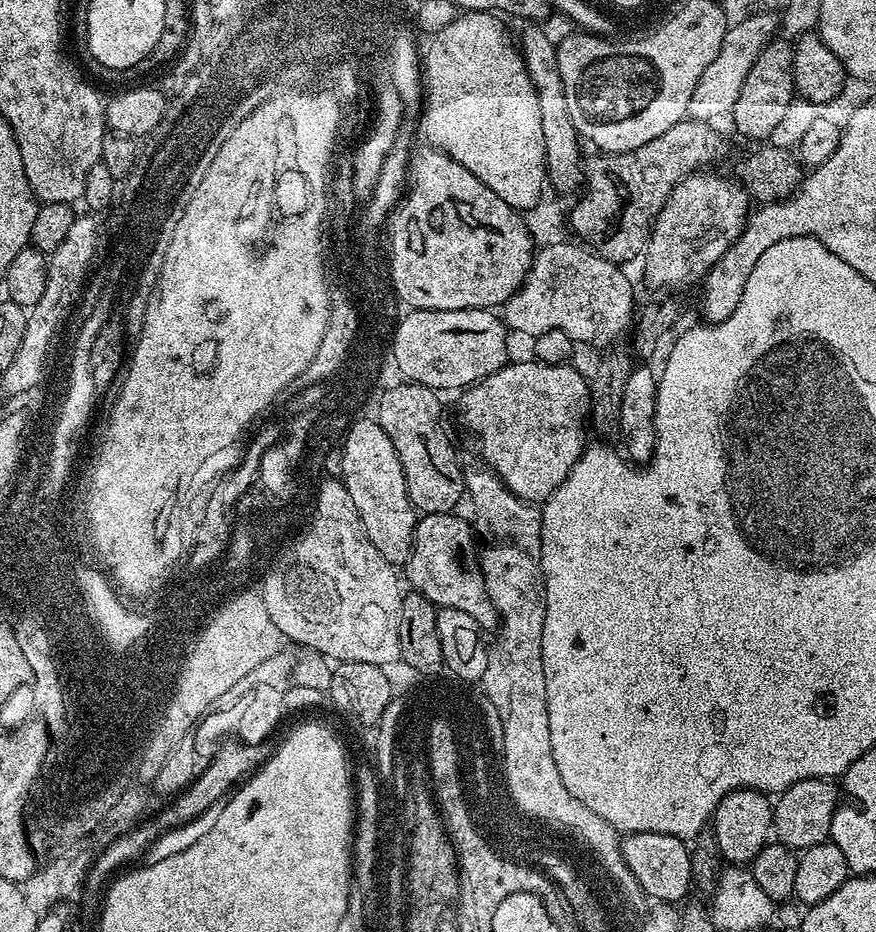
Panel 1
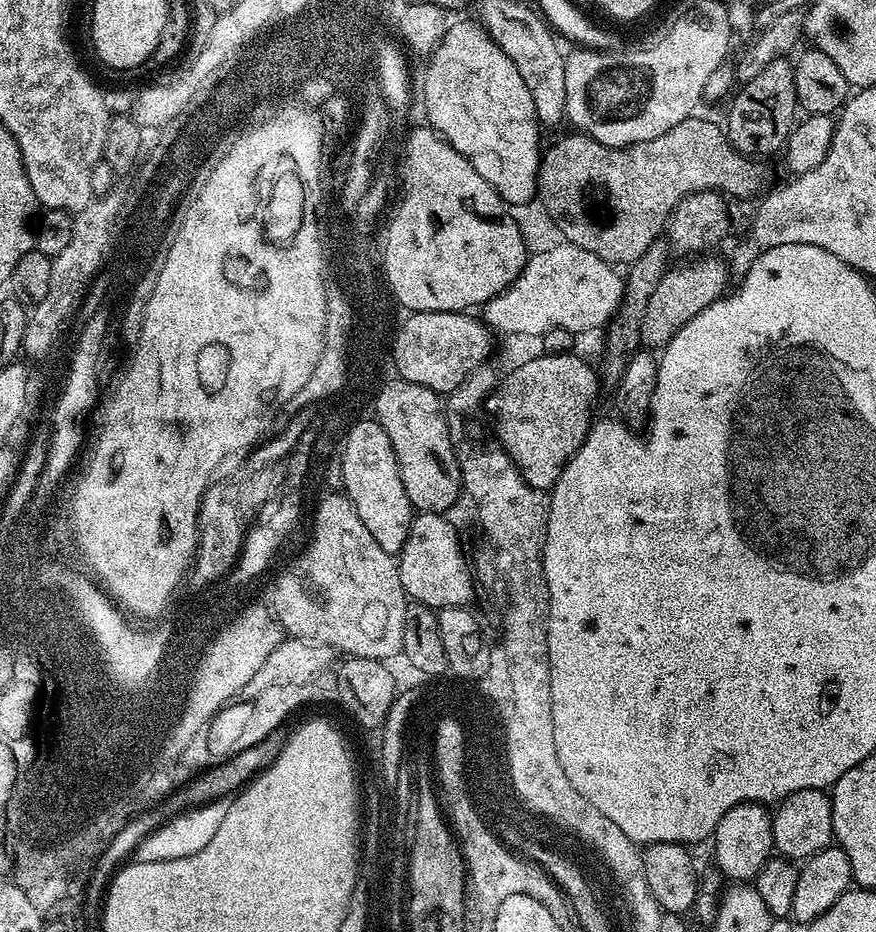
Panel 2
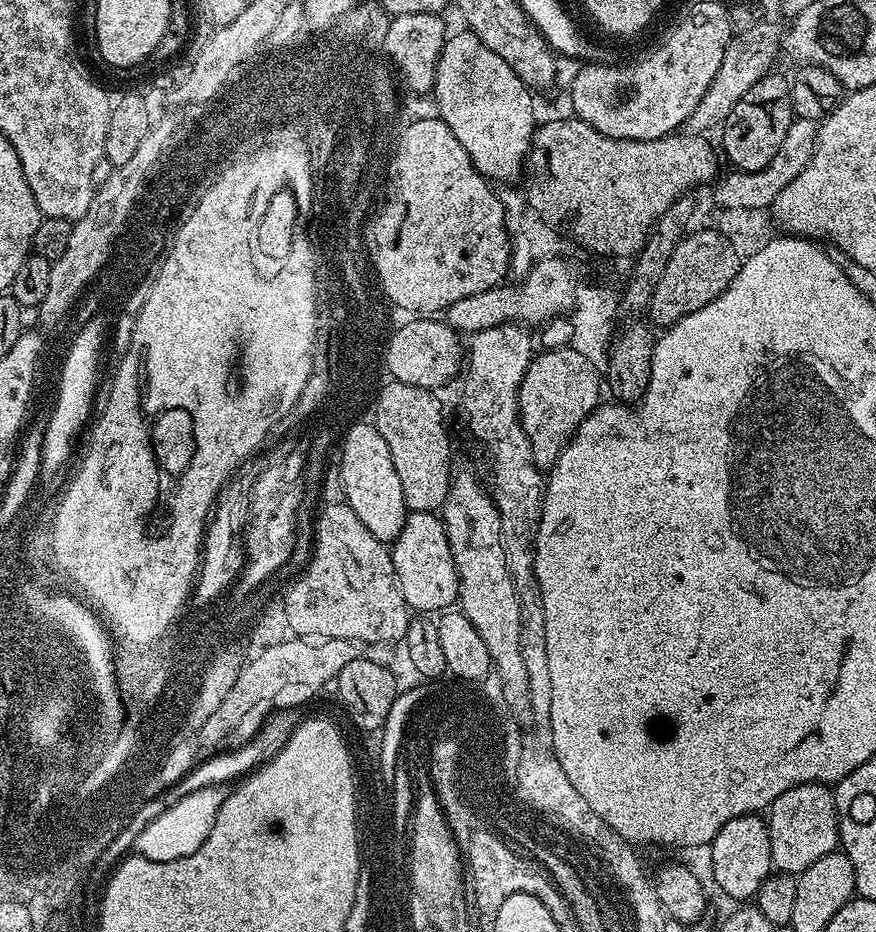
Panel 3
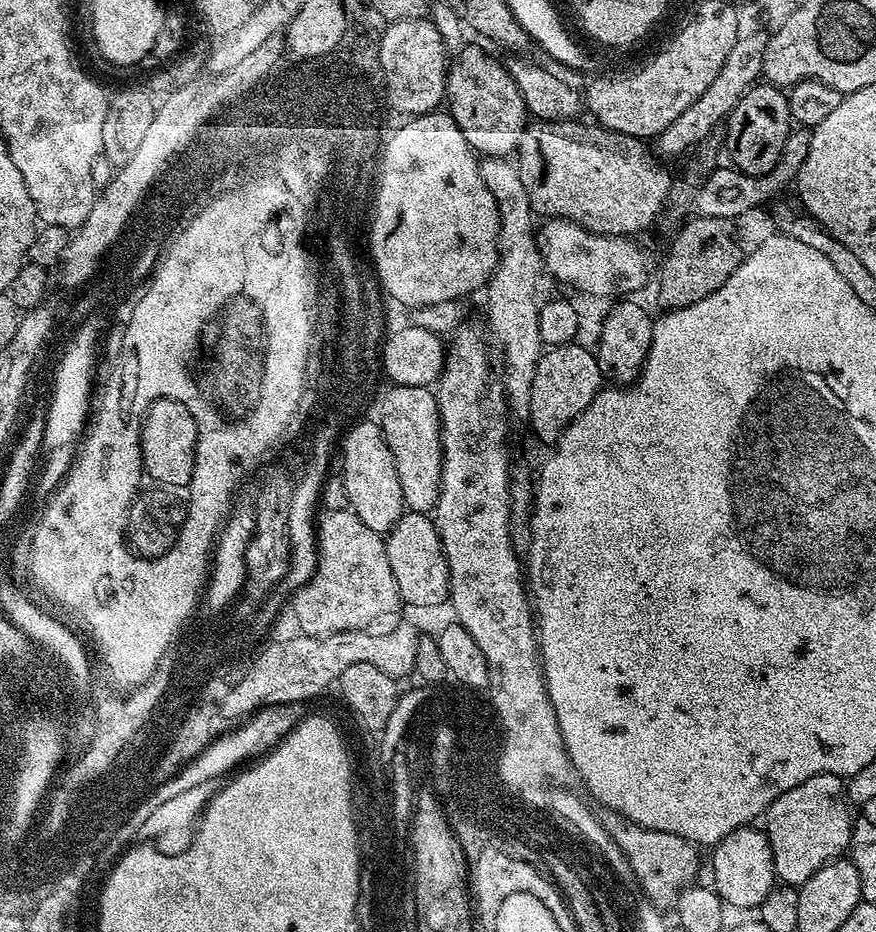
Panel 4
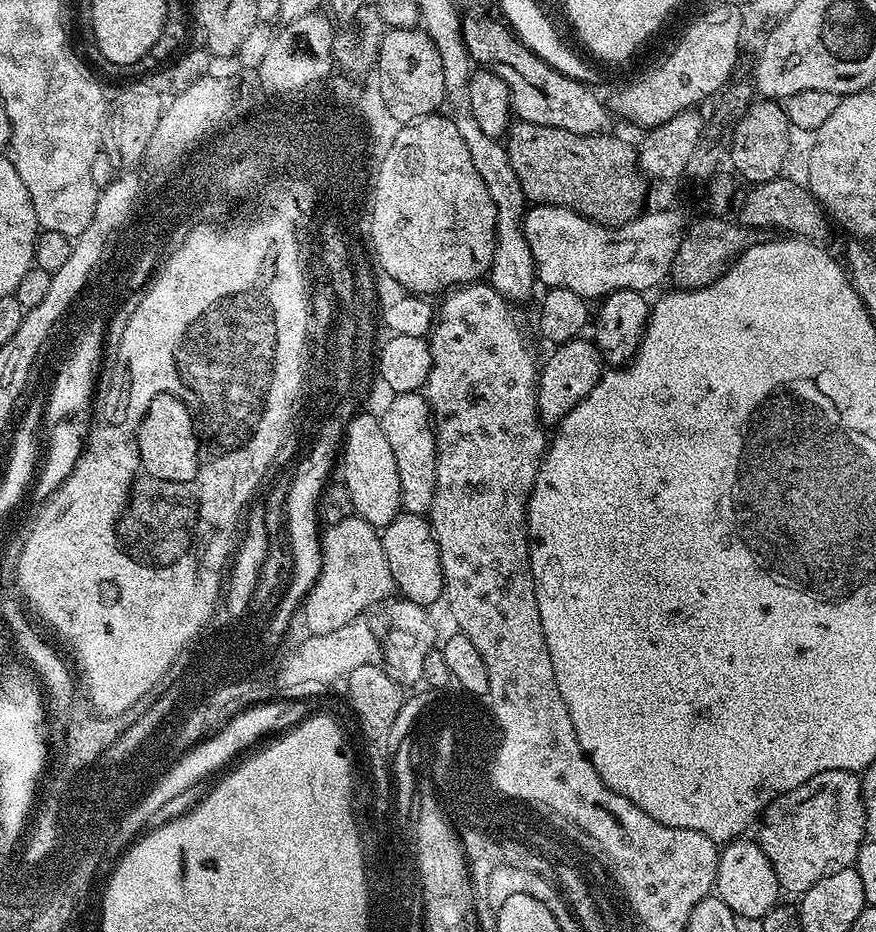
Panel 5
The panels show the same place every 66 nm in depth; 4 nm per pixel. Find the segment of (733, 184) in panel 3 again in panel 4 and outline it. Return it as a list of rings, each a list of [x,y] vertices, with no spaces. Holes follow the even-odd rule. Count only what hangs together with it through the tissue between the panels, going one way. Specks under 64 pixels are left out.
[[[805,129],[790,132],[783,143],[782,154],[774,169],[766,175],[748,175],[731,166],[719,166],[705,180],[695,202],[695,211],[704,217],[715,217],[727,221],[735,220],[749,209],[761,208],[773,201],[784,186],[795,179],[809,150],[809,133]]]

